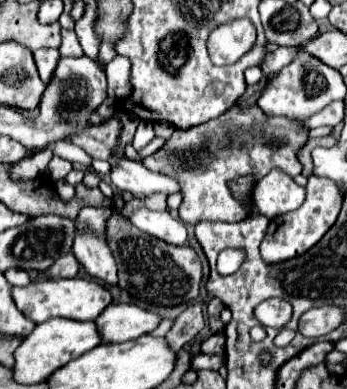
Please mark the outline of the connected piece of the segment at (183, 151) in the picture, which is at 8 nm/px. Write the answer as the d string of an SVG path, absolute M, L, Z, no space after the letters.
M235 105L233 109L223 113L221 117L211 119L209 123L191 127L187 131L175 129L173 137L163 145L163 149L159 149L155 155L143 159L143 163L147 169L165 173L165 175L169 175L181 183L183 203L179 207L179 217L183 221L227 221L227 223L235 223L235 221L245 219L245 209L231 197L227 181L231 177L241 177L241 175L253 175L255 179L261 179L273 167L283 169L291 177L299 175L301 163L297 159L297 151L305 141L307 141L307 131L299 127L299 121L293 121L287 117L267 117L257 105L245 107L245 109L239 109Z

